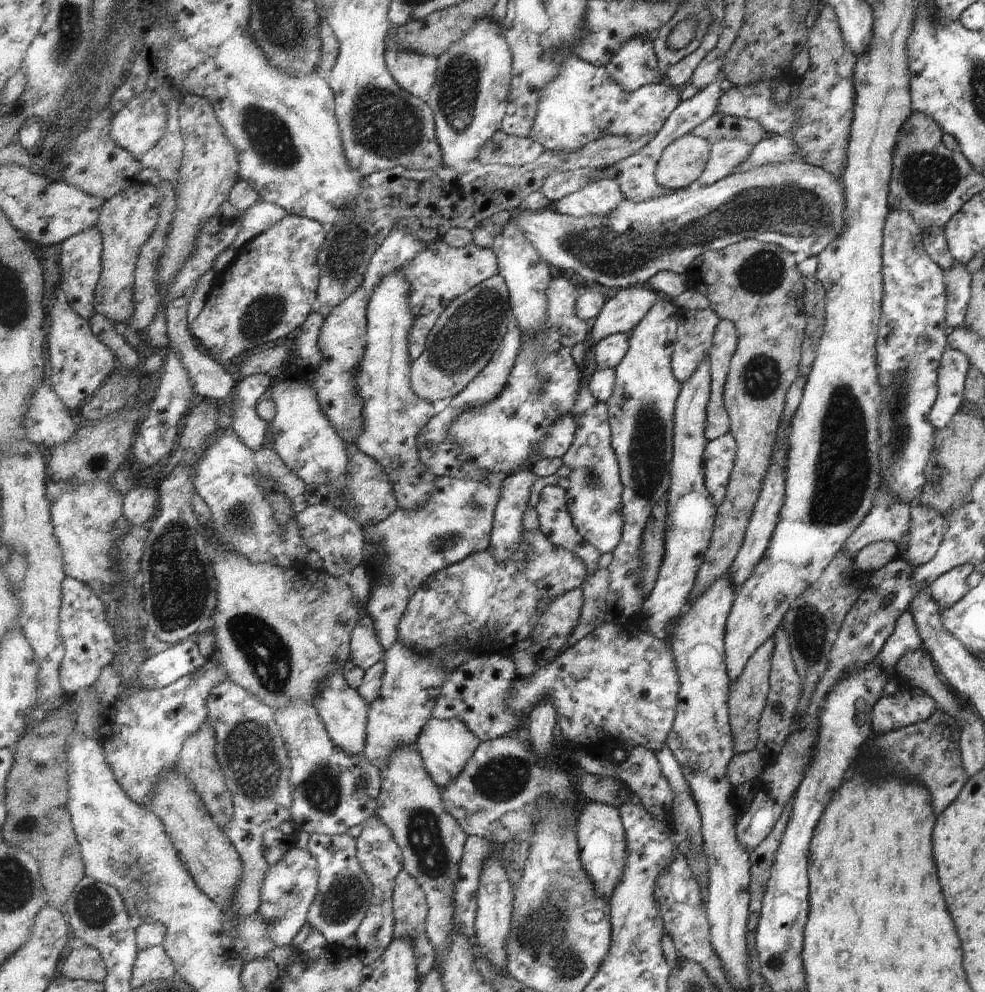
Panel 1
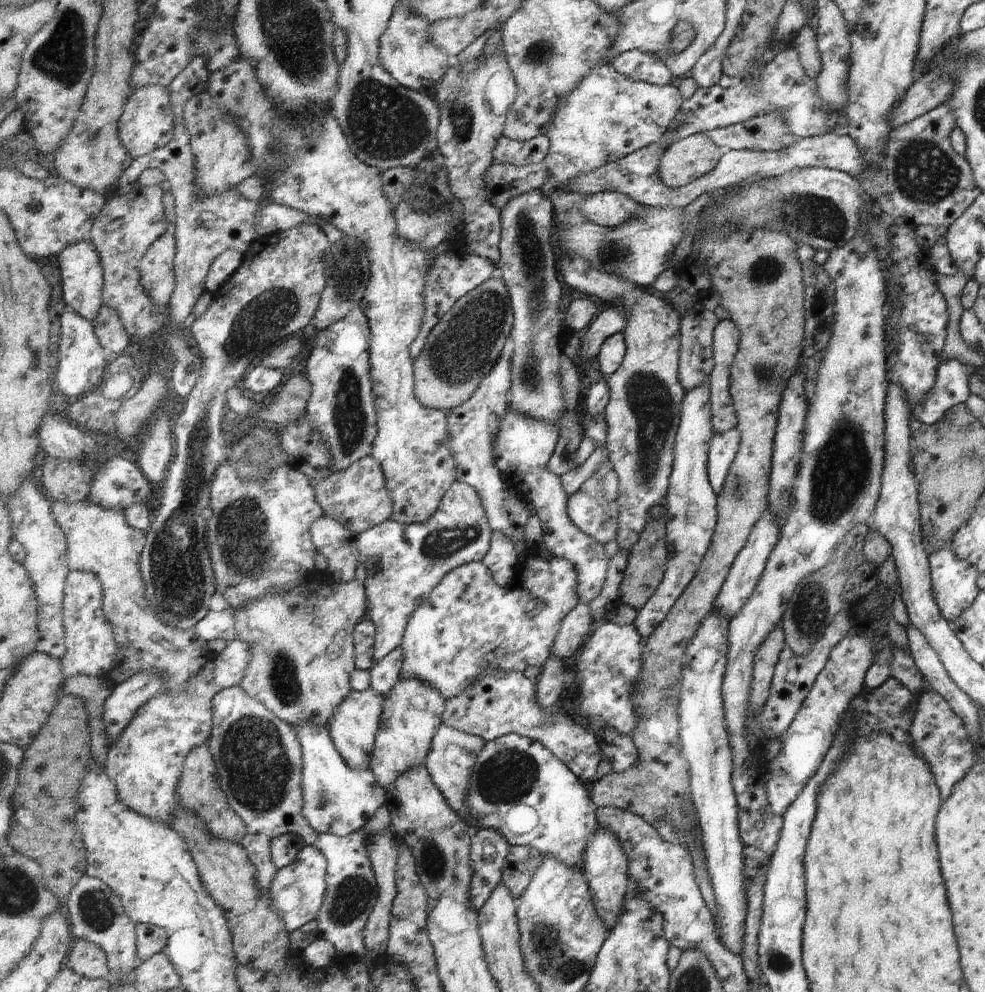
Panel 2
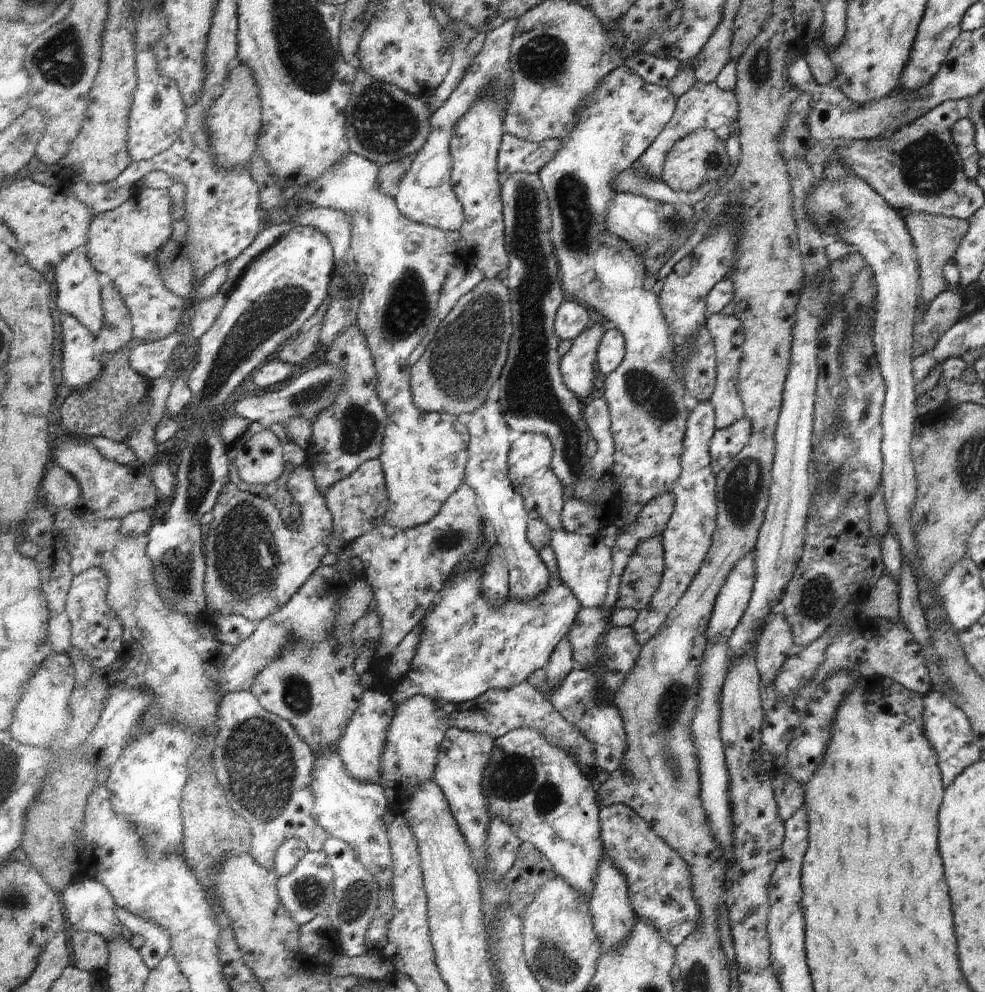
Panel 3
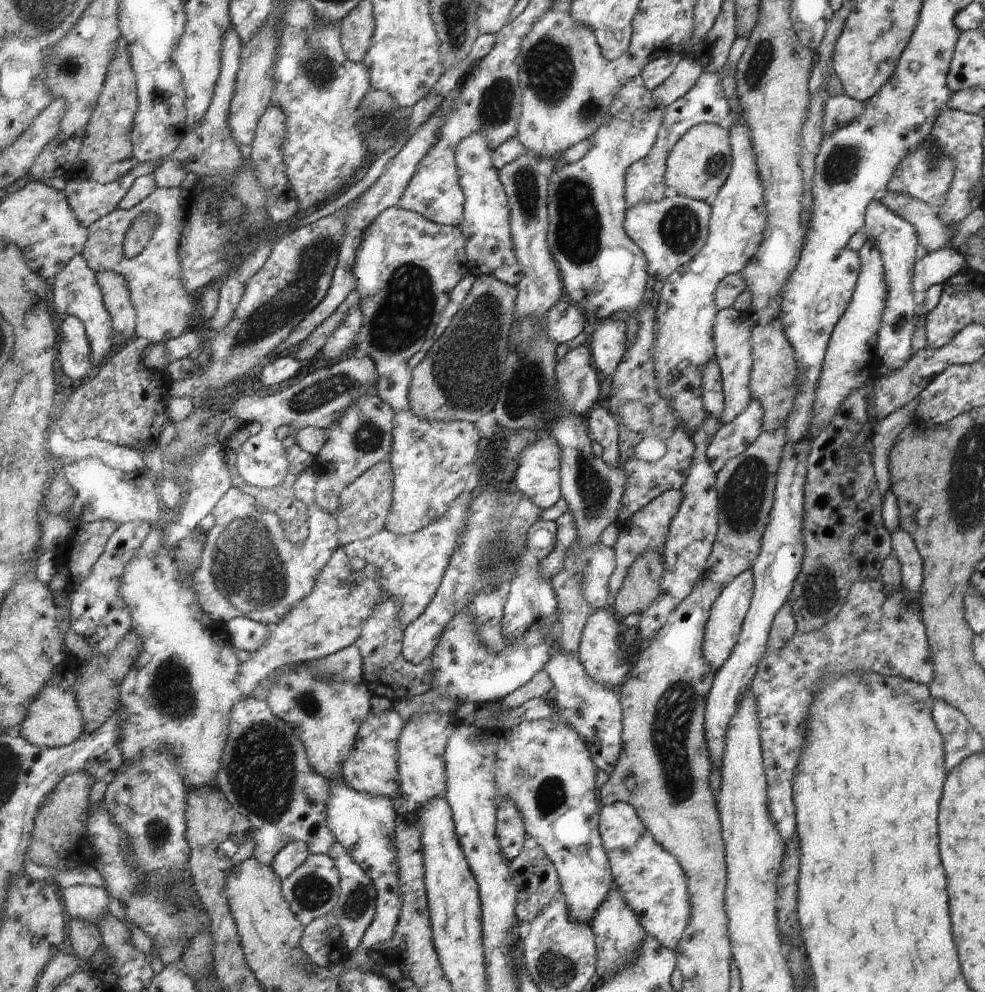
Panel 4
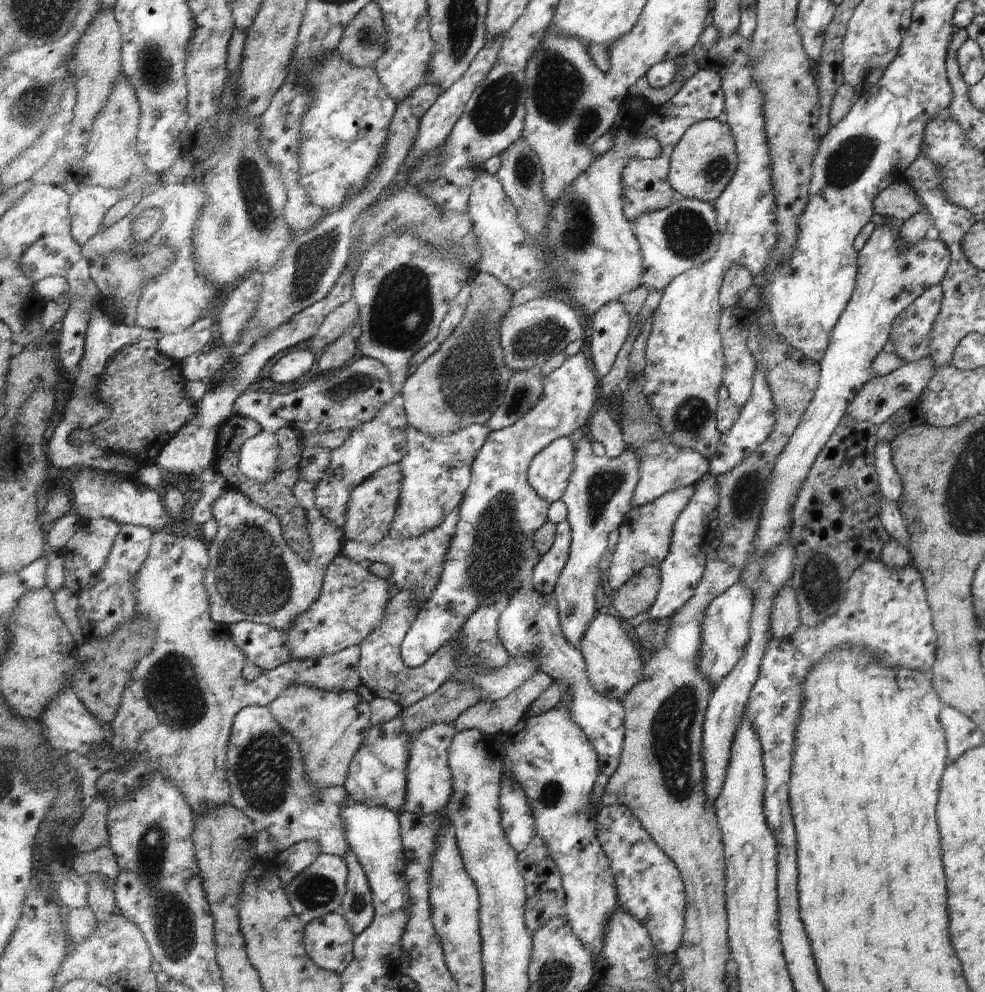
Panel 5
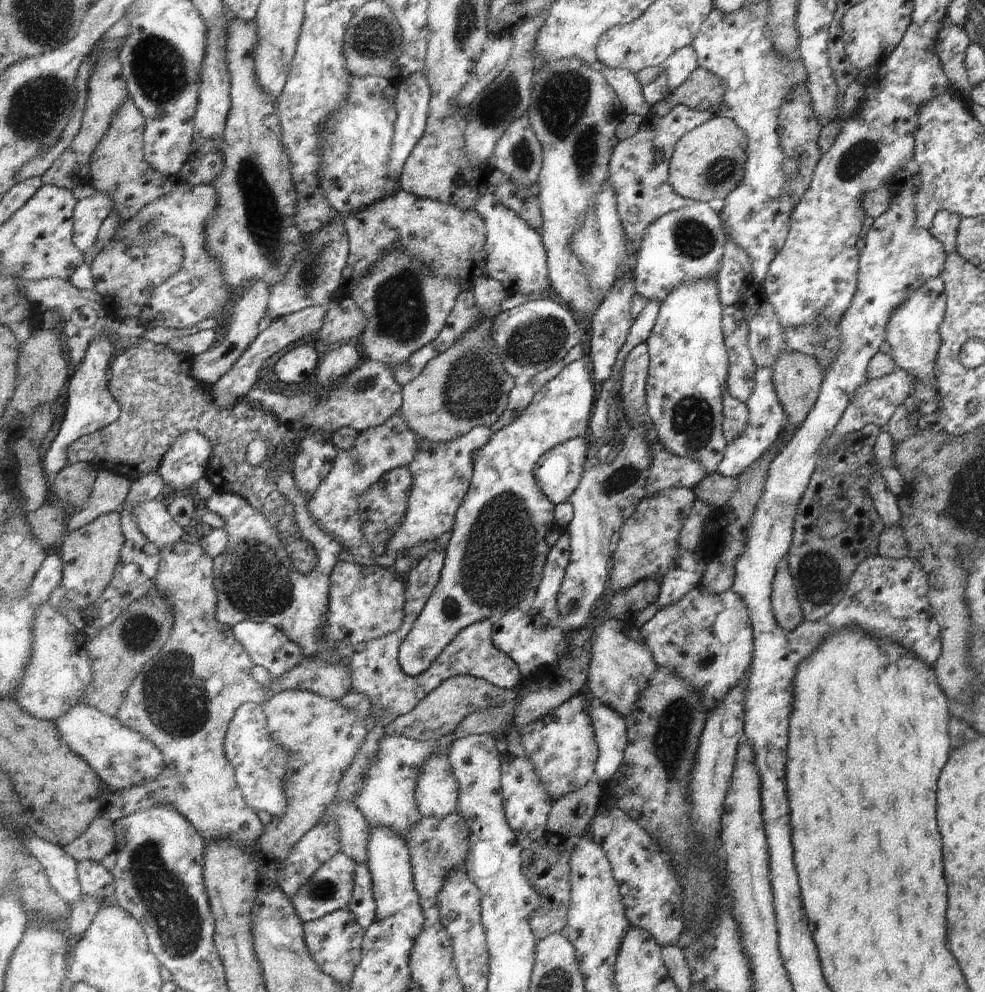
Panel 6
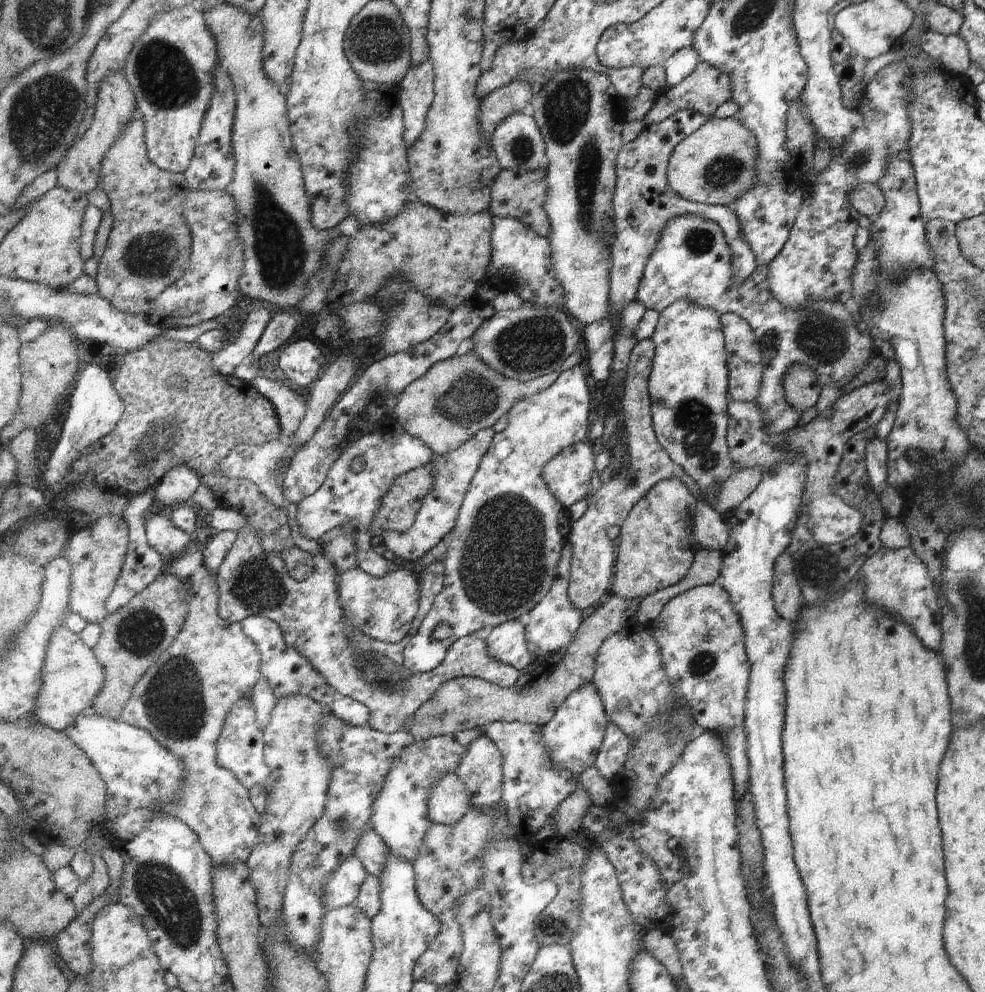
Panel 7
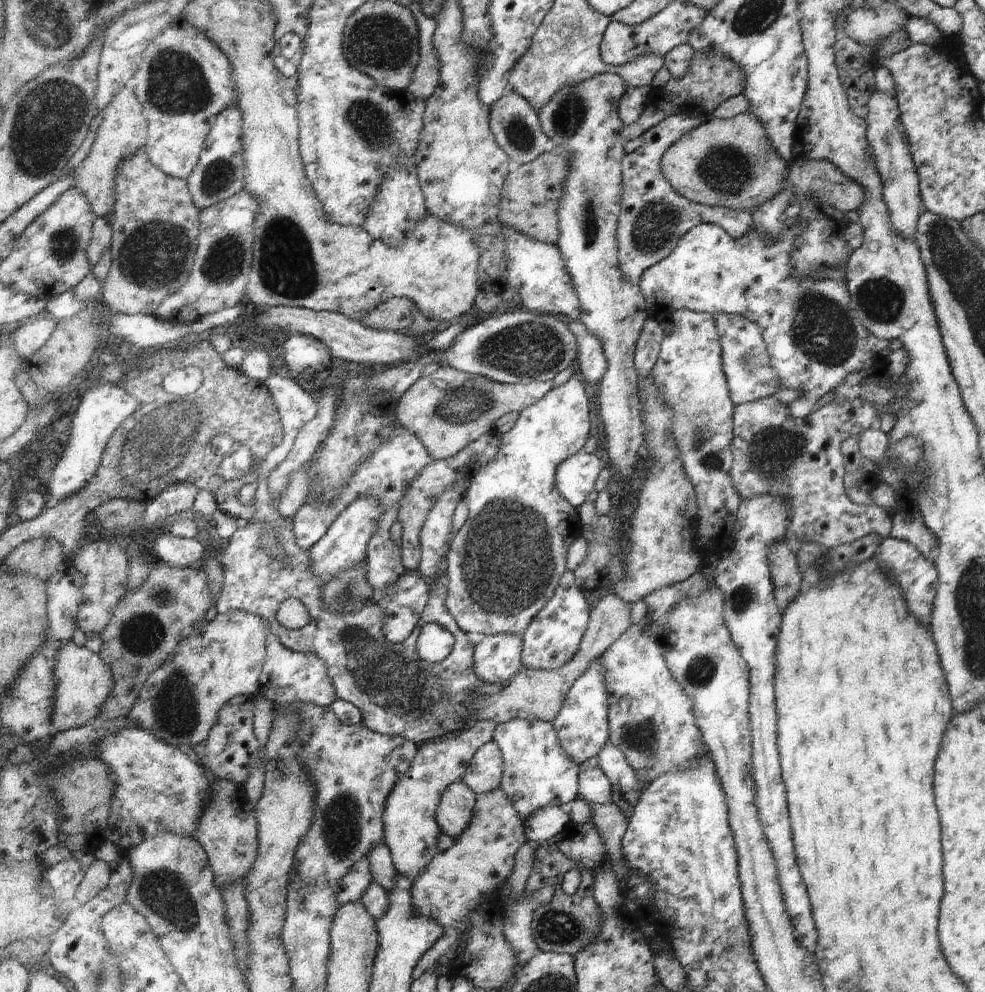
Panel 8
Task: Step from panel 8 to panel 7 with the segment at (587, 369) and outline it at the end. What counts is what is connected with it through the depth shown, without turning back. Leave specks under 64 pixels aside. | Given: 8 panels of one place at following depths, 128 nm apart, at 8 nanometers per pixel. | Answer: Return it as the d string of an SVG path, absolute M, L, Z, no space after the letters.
M679 111L667 120L654 126L645 126L637 138L624 144L616 162L617 186L614 199L615 215L613 216L615 232L612 245L612 274L610 307L612 312L607 319L599 323L585 325L583 338L586 345L590 376L594 380L609 380L614 363L614 338L617 328L623 324L623 310L633 302L639 294L640 284L644 278L644 270L650 256L656 251L657 245L664 234L664 228L677 217L697 215L720 225L724 239L732 255L734 283L738 285L748 278L755 270L757 262L755 254L745 236L742 235L741 224L732 209L726 205L708 205L696 203L682 197L669 184L668 166L670 156L676 146L691 136L708 117L697 111Z

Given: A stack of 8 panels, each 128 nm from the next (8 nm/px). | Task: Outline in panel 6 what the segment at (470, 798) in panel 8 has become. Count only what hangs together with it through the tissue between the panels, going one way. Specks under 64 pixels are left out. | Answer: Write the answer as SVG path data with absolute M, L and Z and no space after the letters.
M442 749L425 764L418 781L416 801L422 815L444 819L458 812L460 784Z

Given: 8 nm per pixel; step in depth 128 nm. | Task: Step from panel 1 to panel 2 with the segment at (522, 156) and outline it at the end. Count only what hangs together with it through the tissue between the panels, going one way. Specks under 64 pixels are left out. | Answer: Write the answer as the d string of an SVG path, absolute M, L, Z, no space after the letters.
M539 135L530 141L518 141L511 137L503 137L497 143L495 162L500 165L515 165L524 167L533 163L543 163L549 154L551 140L545 135Z

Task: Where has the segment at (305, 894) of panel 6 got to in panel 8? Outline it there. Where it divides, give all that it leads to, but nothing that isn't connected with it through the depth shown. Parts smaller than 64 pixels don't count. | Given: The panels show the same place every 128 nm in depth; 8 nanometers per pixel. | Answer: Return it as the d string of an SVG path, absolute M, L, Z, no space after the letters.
M365 857L359 860L358 864L342 879L340 883L340 903L360 901L364 898L368 888L375 882L372 872L372 864Z

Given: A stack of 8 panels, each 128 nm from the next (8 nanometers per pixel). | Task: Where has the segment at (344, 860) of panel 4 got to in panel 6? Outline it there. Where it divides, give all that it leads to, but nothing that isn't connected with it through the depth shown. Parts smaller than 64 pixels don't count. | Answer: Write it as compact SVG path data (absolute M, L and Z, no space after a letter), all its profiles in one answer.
M367 863L356 866L356 886L352 892L352 902L347 908L356 914L357 920L365 930L376 919L377 905L373 877Z

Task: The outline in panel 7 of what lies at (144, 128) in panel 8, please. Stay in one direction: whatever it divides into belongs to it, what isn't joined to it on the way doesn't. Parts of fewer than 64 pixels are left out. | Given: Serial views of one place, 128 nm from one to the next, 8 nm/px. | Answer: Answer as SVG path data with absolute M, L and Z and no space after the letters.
M121 71L109 75L102 82L98 95L99 100L91 128L69 149L66 159L57 168L58 186L83 194L91 194L100 189L100 174L105 157L138 111L136 94Z

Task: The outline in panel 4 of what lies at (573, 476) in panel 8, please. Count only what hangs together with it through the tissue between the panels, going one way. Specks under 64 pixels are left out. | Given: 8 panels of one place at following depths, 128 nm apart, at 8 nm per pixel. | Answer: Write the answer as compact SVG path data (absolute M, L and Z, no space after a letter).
M547 436L530 445L521 457L516 486L544 510L562 498L563 456L560 442Z

